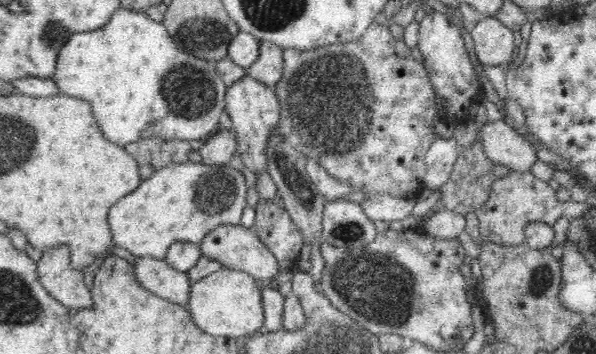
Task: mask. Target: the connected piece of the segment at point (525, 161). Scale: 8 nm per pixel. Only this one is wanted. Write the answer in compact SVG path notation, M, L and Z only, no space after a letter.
M502 120L477 126L482 150L495 164L508 167L511 171L529 172L538 161L536 148Z

